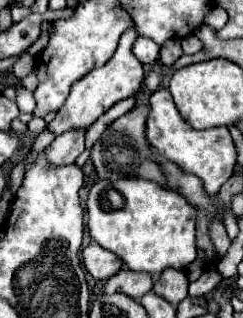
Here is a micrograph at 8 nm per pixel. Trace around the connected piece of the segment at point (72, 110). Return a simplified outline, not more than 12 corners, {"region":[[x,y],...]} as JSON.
{"region":[[135,27],[115,55],[73,83],[47,125],[53,135],[91,127],[119,99],[139,93]]}

